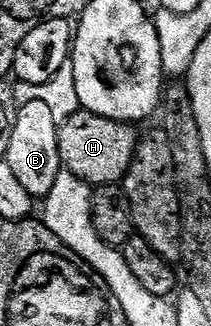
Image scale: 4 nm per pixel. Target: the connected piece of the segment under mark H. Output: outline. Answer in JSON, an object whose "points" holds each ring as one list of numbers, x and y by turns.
{"points":[[79,111,58,126,58,146,65,172,76,175,91,187,117,185,123,180,136,155,140,140,135,126,128,121,104,119,104,115]]}

